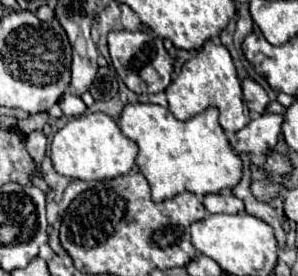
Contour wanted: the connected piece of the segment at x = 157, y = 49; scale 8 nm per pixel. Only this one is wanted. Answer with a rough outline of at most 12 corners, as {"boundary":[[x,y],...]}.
{"boundary":[[109,32],[111,62],[135,94],[171,84],[161,38]]}

